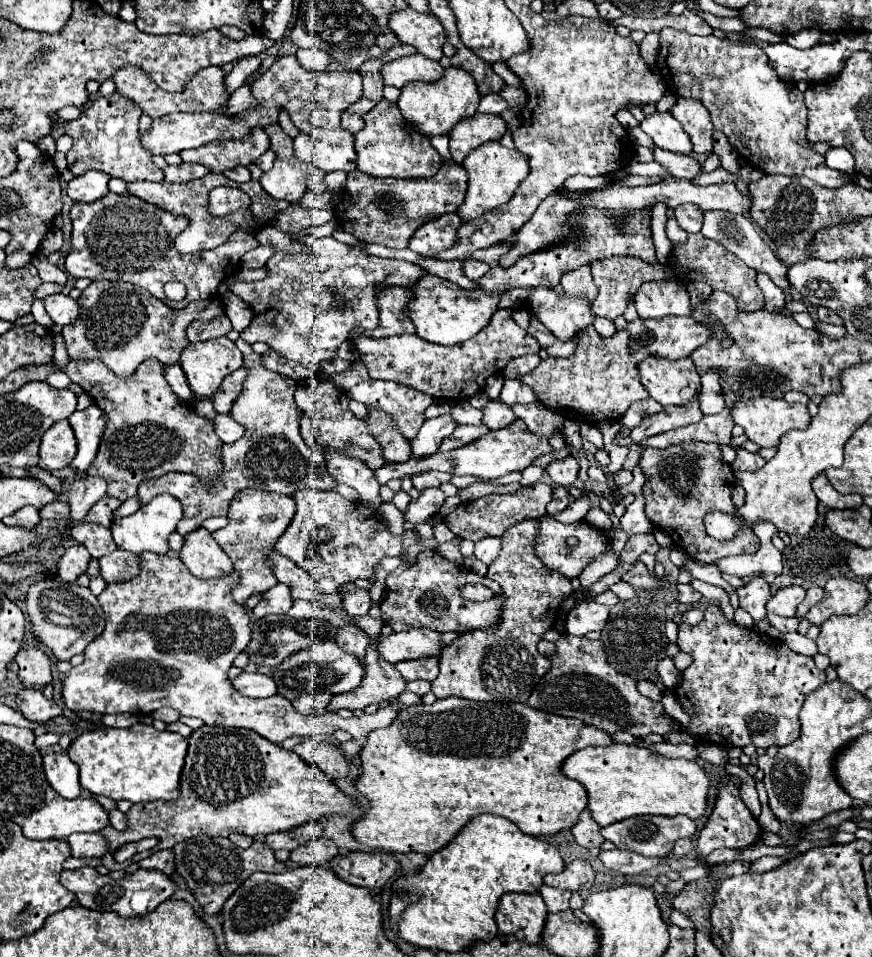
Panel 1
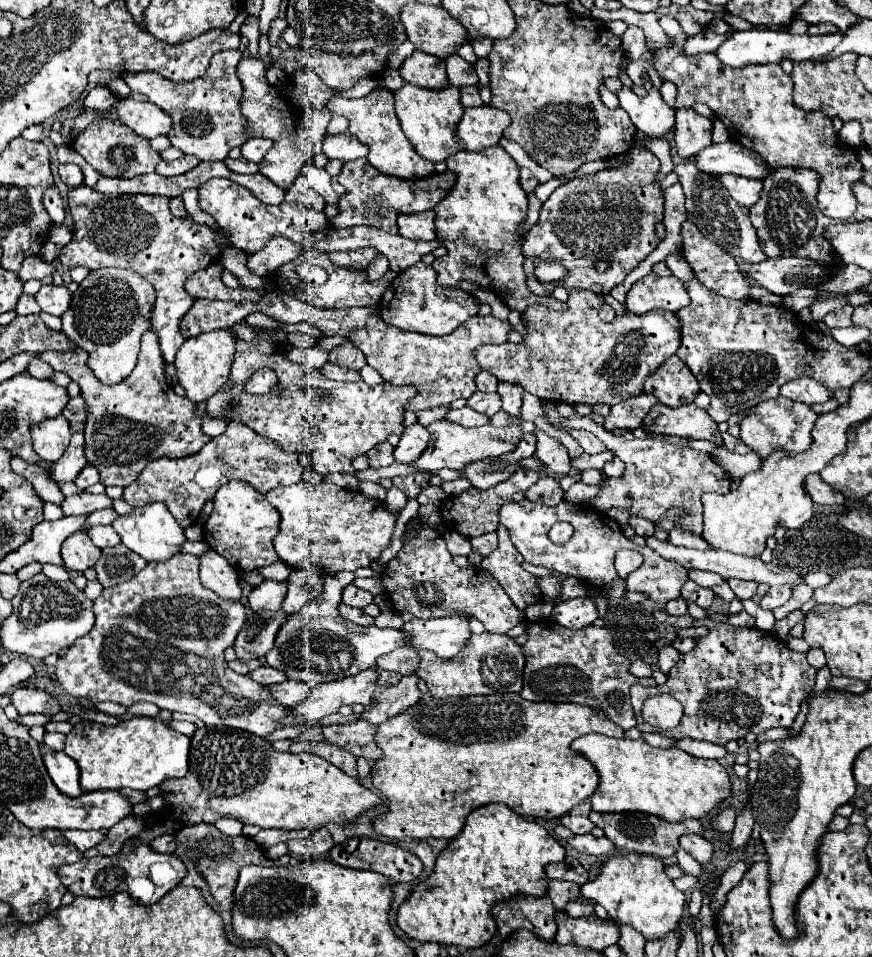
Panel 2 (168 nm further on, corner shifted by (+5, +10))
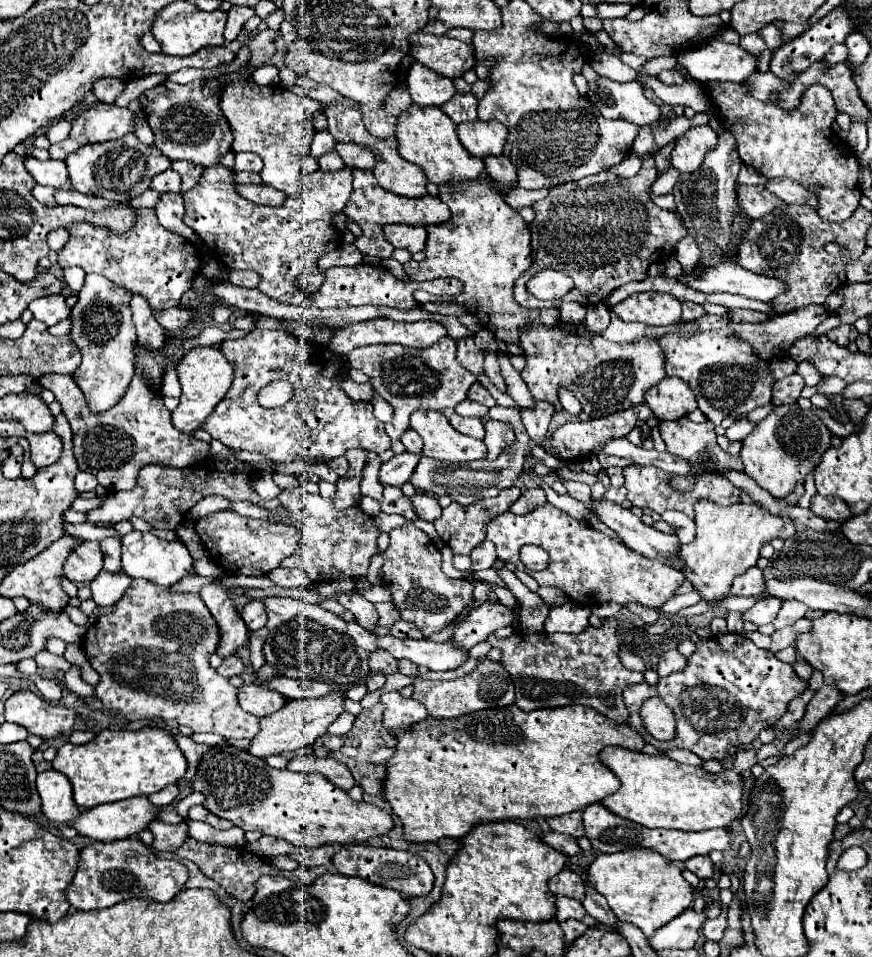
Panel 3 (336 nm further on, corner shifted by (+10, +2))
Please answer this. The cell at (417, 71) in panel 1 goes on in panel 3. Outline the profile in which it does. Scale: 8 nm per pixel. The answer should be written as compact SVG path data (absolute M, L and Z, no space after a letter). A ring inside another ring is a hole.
M414 62L410 66L406 86L414 104L418 106L442 106L456 94L456 88L450 78L442 78L420 62Z

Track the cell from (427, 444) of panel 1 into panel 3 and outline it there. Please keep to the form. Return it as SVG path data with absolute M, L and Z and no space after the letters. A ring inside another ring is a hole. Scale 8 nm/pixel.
M408 452L396 454L390 462L382 464L380 474L378 474L380 484L384 484L384 486L398 486L400 488L402 484L408 482L408 478L414 472L418 460L420 460L420 456L416 456L416 454L408 454Z

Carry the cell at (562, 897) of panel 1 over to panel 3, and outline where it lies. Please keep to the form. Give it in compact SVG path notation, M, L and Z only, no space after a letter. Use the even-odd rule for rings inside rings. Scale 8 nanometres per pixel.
M558 896L556 898L556 920L562 922L566 918L580 920L580 922L584 922L590 928L594 928L594 926L600 924L596 918L592 918L590 914L586 914L584 906L578 900L572 900L572 898L566 898L566 896Z

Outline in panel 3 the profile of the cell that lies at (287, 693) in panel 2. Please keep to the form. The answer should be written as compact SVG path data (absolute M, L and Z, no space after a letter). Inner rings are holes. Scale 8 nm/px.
M244 684L238 690L238 704L242 706L242 710L246 710L248 714L254 714L258 718L272 714L276 710L280 710L284 706L284 696L274 692L274 690L266 690L258 684Z

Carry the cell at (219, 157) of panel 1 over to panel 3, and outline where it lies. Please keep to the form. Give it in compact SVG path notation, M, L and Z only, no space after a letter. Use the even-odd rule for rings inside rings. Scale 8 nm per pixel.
M216 78L194 80L190 84L162 82L140 96L142 112L154 132L154 146L170 160L190 160L200 166L218 164L220 156L230 152L232 134L220 110L222 86Z

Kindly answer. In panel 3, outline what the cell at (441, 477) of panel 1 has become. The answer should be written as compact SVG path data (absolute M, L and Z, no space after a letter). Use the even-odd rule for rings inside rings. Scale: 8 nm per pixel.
M384 486L384 498L382 498L380 504L382 504L382 512L386 512L386 514L400 514L400 516L404 516L410 522L418 518L414 514L412 500L408 496L404 496L400 488Z

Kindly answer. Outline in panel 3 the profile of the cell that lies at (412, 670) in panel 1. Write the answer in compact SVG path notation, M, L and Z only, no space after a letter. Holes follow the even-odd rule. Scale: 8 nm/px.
M374 650L374 654L370 654L370 670L394 674L398 670L396 658L392 654L386 654L386 650Z

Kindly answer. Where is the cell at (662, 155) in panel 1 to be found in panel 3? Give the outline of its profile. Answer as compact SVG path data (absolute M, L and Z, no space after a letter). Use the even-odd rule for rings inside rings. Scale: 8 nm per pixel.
M778 178L778 180L770 180L766 184L766 188L788 204L804 204L804 206L812 206L814 210L818 210L818 196L814 196L812 190L808 190L796 182Z

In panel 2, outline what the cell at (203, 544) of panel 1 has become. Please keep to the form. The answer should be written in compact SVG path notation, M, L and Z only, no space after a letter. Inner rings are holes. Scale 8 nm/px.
M207 550L199 556L199 572L203 586L211 588L219 596L227 600L239 600L241 588L239 588L239 574L237 570L231 570L227 558L223 558L215 550Z

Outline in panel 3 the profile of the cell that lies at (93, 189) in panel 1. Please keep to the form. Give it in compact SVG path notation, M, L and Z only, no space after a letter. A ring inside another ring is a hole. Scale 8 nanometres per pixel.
M26 156L24 164L26 164L26 170L32 174L32 178L38 184L62 188L62 184L68 180L68 170L66 170L66 164L62 160L54 160L54 158L38 160L38 158Z

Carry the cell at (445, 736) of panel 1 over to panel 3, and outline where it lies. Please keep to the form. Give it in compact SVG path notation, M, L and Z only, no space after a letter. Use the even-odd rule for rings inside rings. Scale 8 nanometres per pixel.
M512 704L454 720L426 718L416 724L414 730L394 732L394 736L398 738L398 744L396 754L388 764L384 798L404 824L404 840L416 844L438 842L440 838L464 838L476 824L484 822L512 818L526 820L536 816L550 818L584 810L620 788L620 778L600 762L600 752L606 746L624 746L626 750L640 752L646 744L630 722L610 722L610 718L586 706L524 712Z

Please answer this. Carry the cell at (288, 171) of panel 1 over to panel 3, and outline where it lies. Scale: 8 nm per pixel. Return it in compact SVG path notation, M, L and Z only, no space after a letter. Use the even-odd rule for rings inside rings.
M248 78L244 82L226 86L226 90L222 92L220 108L222 108L233 134L232 151L258 154L264 162L264 168L260 172L262 182L274 186L276 190L282 190L288 196L296 194L302 188L300 162L302 157L308 156L310 153L312 138L314 138L314 116L318 112L322 112L322 104L310 97L298 96L292 90L282 90L280 86L260 86L252 78Z

